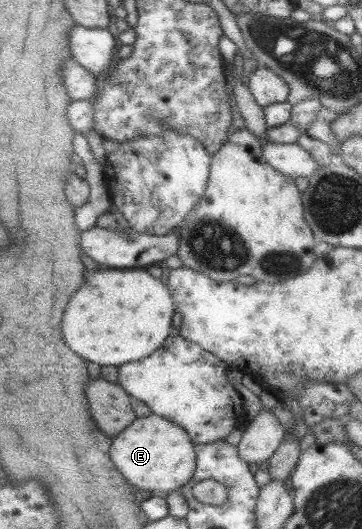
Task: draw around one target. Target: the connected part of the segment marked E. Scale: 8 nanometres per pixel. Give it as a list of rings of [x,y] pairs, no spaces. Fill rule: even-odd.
[[[151,414],[136,418],[111,440],[109,458],[130,486],[149,492],[168,493],[186,484],[195,472],[194,443],[180,427]]]

